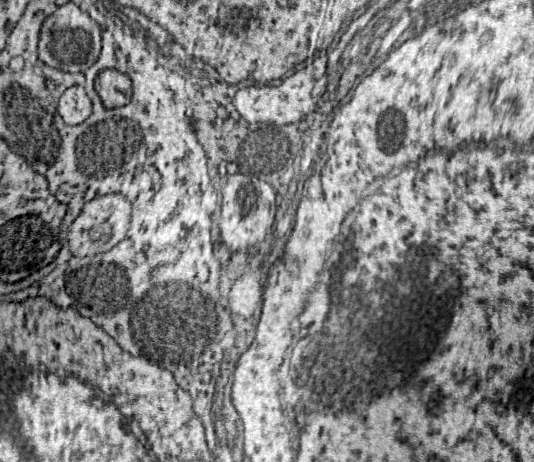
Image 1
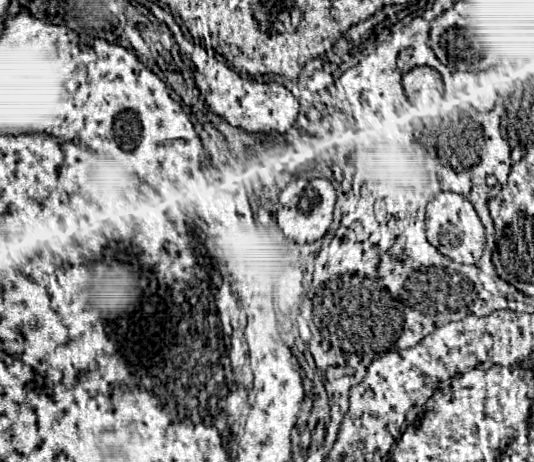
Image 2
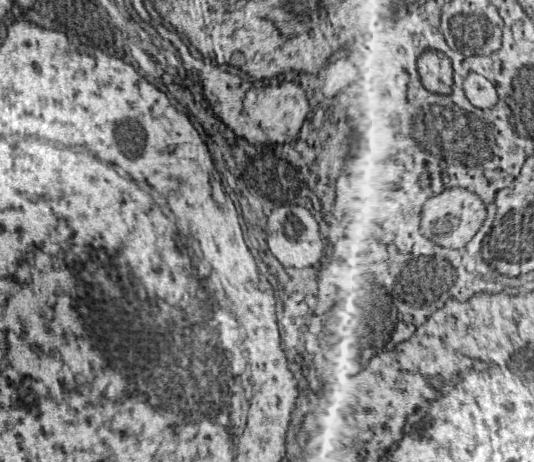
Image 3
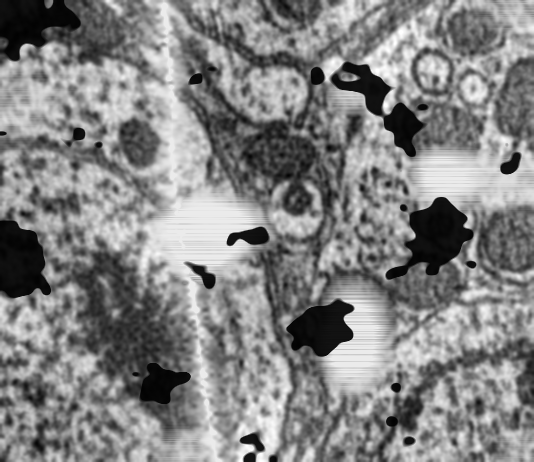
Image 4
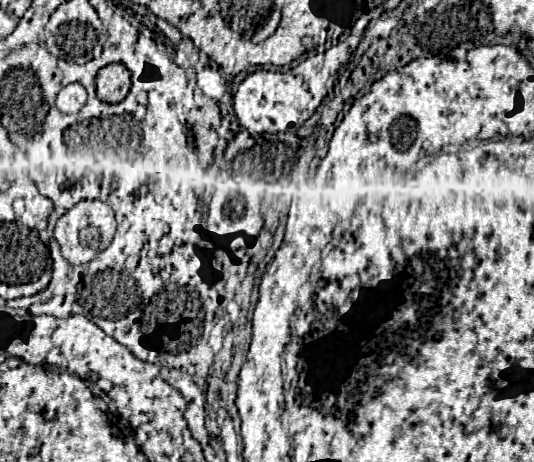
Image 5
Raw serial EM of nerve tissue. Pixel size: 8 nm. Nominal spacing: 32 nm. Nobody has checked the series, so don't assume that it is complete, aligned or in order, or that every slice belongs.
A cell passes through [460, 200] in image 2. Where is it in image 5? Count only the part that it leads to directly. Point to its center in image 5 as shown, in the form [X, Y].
[84, 230]

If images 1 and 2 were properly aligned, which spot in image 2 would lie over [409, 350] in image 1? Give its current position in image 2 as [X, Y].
[140, 354]

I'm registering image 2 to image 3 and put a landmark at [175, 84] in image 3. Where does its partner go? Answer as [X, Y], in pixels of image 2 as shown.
[169, 68]

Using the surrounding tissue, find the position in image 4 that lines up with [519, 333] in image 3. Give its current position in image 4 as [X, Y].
[520, 331]

